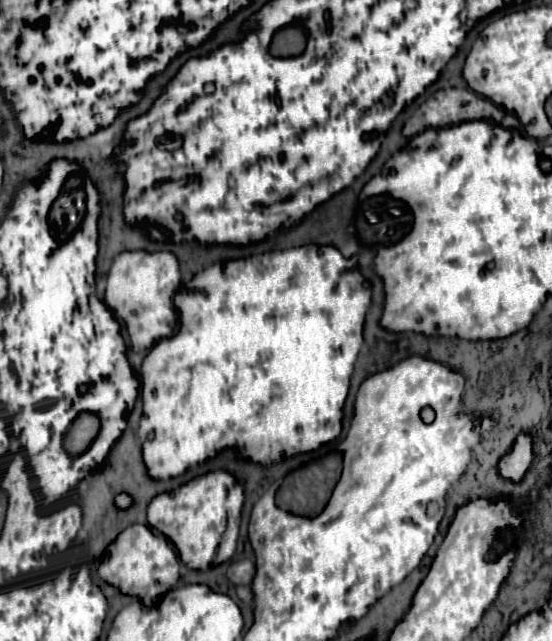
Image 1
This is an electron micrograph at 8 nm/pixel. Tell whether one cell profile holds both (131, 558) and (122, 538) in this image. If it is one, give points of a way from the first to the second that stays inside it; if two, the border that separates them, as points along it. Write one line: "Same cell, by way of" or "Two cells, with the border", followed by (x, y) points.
Same cell, by way of (124, 548)

